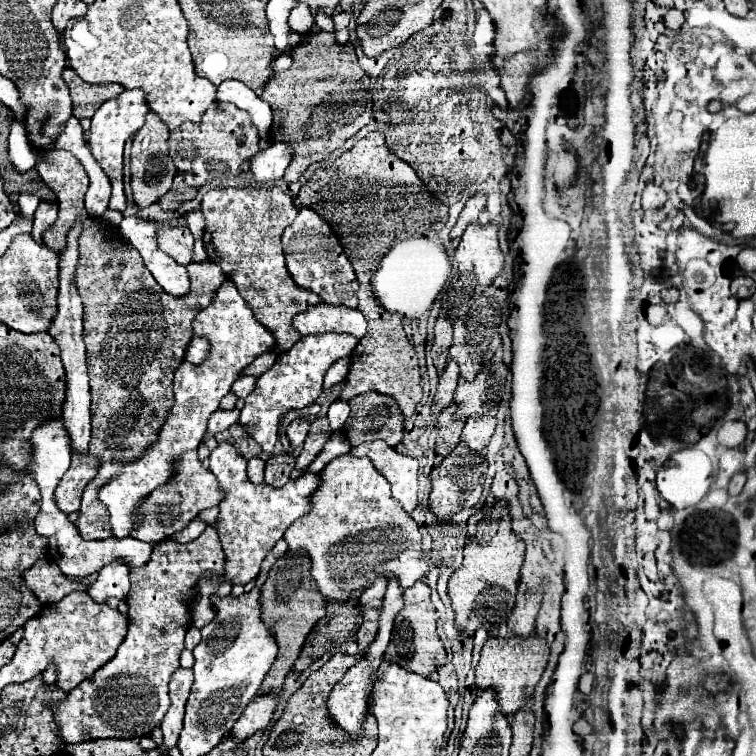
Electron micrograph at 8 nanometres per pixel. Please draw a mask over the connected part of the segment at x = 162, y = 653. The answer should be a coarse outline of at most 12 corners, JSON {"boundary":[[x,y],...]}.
{"boundary":[[212,525],[130,569],[128,635],[66,699],[64,743],[144,737],[170,707]]}

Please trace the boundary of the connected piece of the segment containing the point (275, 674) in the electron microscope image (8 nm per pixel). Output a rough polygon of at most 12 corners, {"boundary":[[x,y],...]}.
{"boundary":[[286,551],[260,593],[278,657],[258,695],[284,683],[326,613],[310,559]]}

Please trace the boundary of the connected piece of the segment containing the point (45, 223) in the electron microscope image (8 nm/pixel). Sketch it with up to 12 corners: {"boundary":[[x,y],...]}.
{"boundary":[[40,201],[34,213],[34,241],[42,245],[44,231],[56,221],[56,205]]}

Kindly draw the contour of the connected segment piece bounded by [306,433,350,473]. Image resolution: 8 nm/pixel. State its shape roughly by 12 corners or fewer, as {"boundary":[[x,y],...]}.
{"boundary":[[332,433],[324,451],[306,471],[320,473],[334,457],[350,451],[340,433]]}

